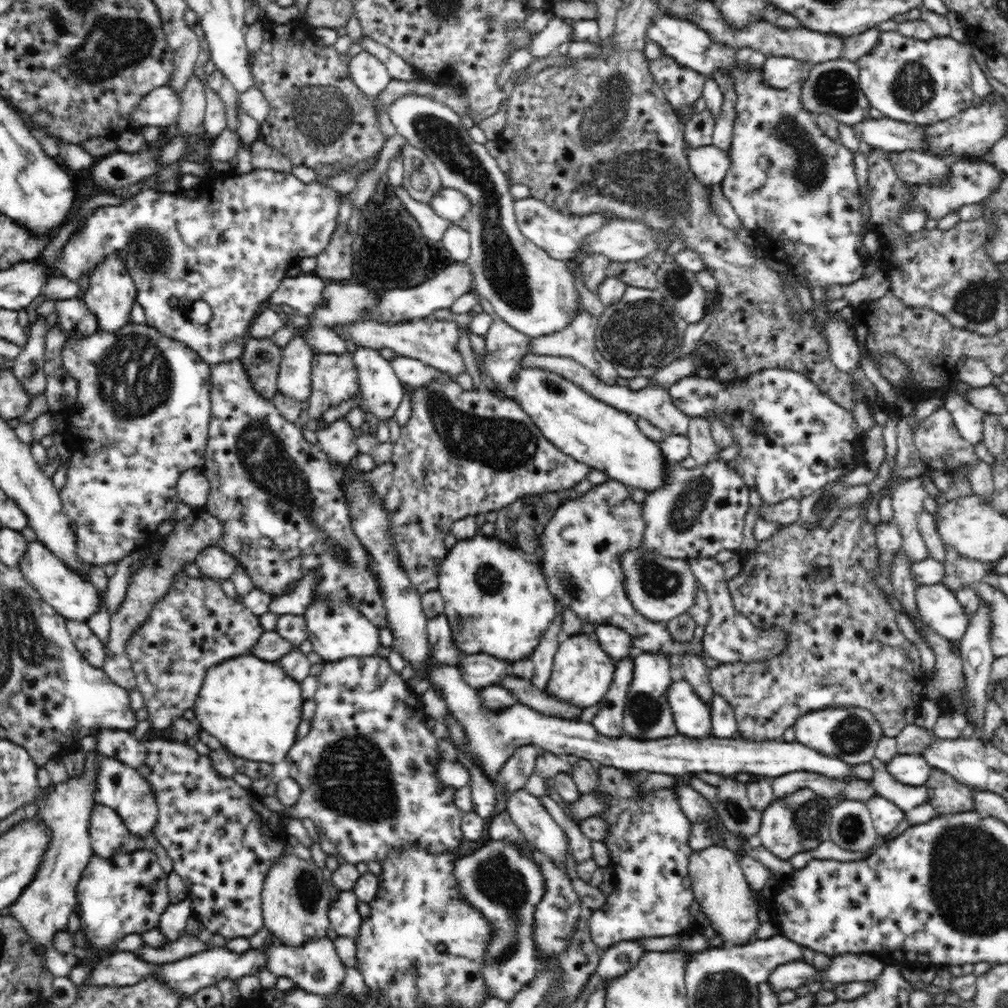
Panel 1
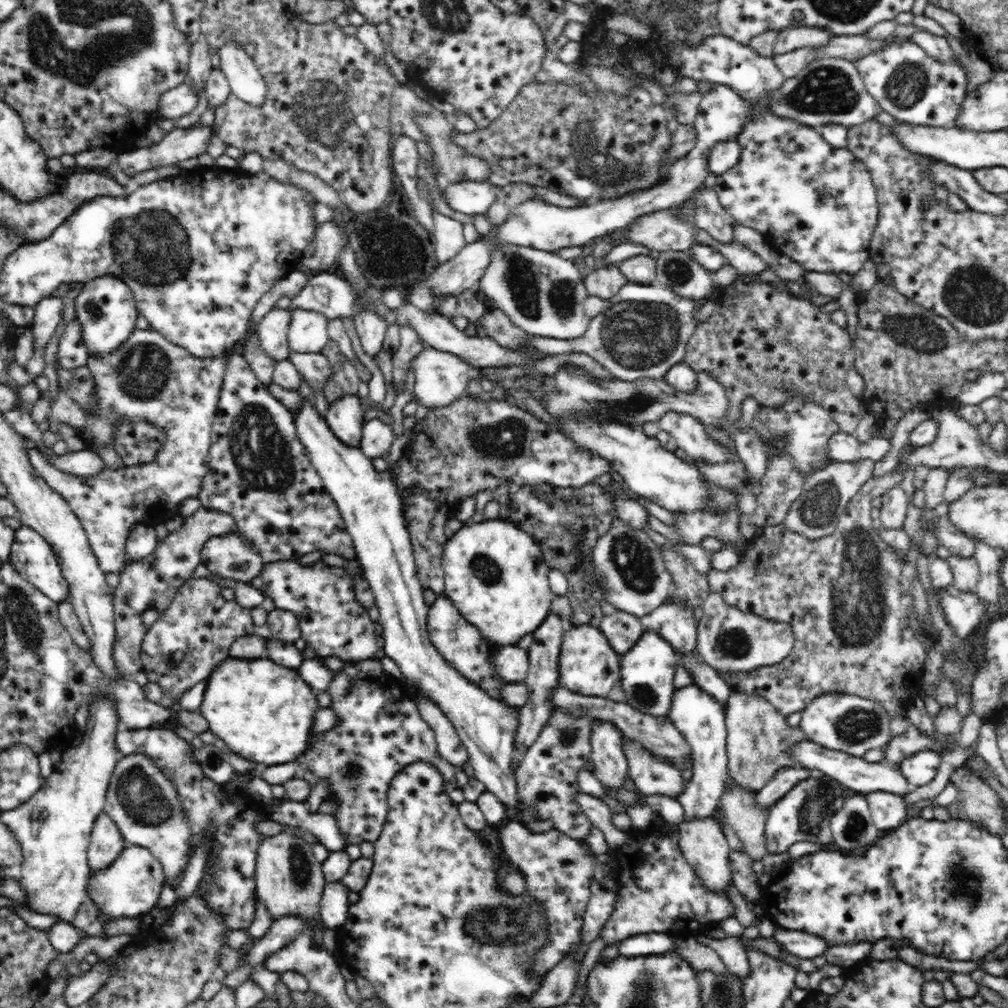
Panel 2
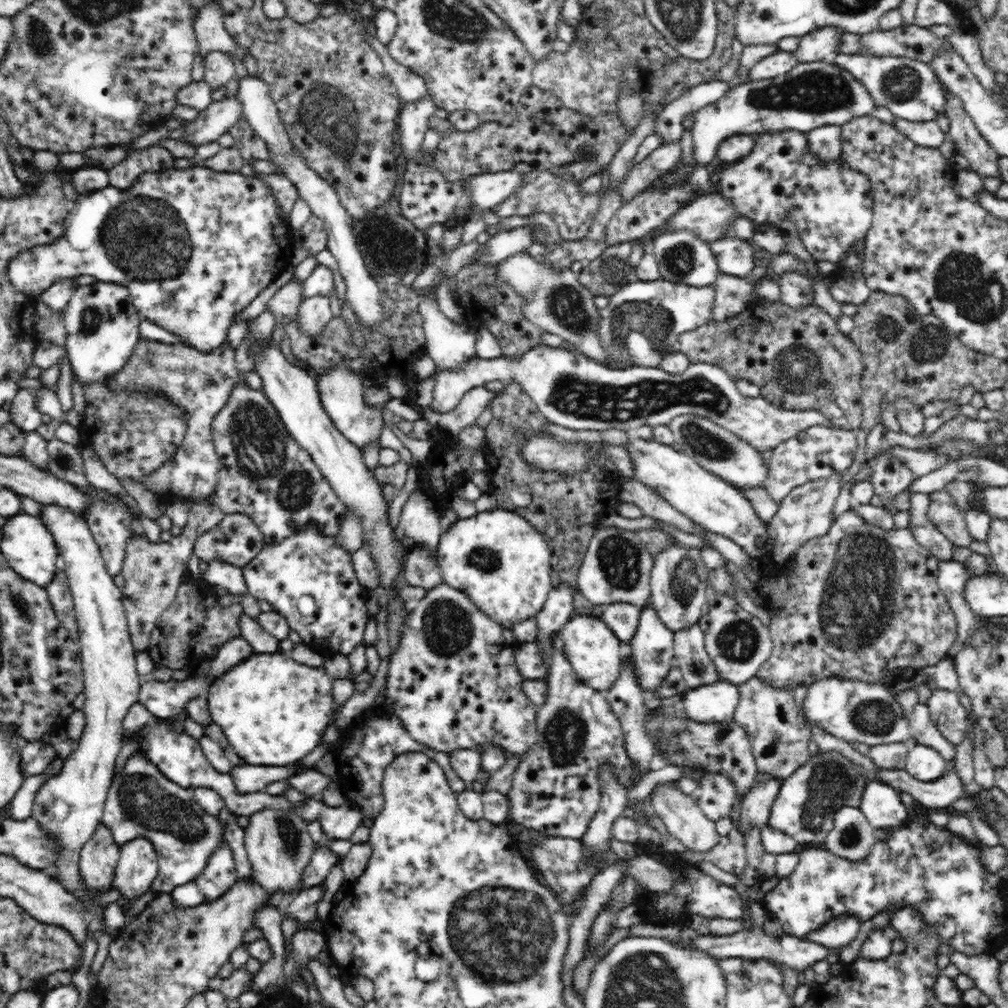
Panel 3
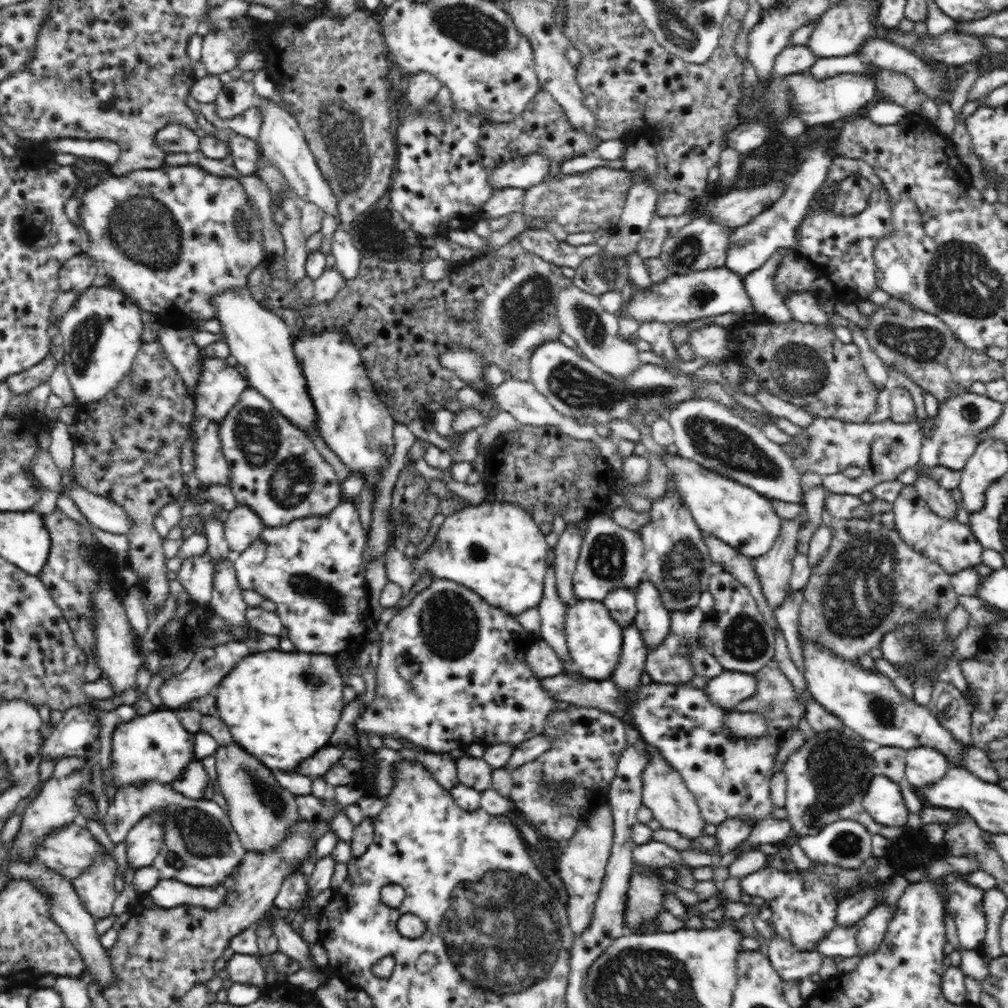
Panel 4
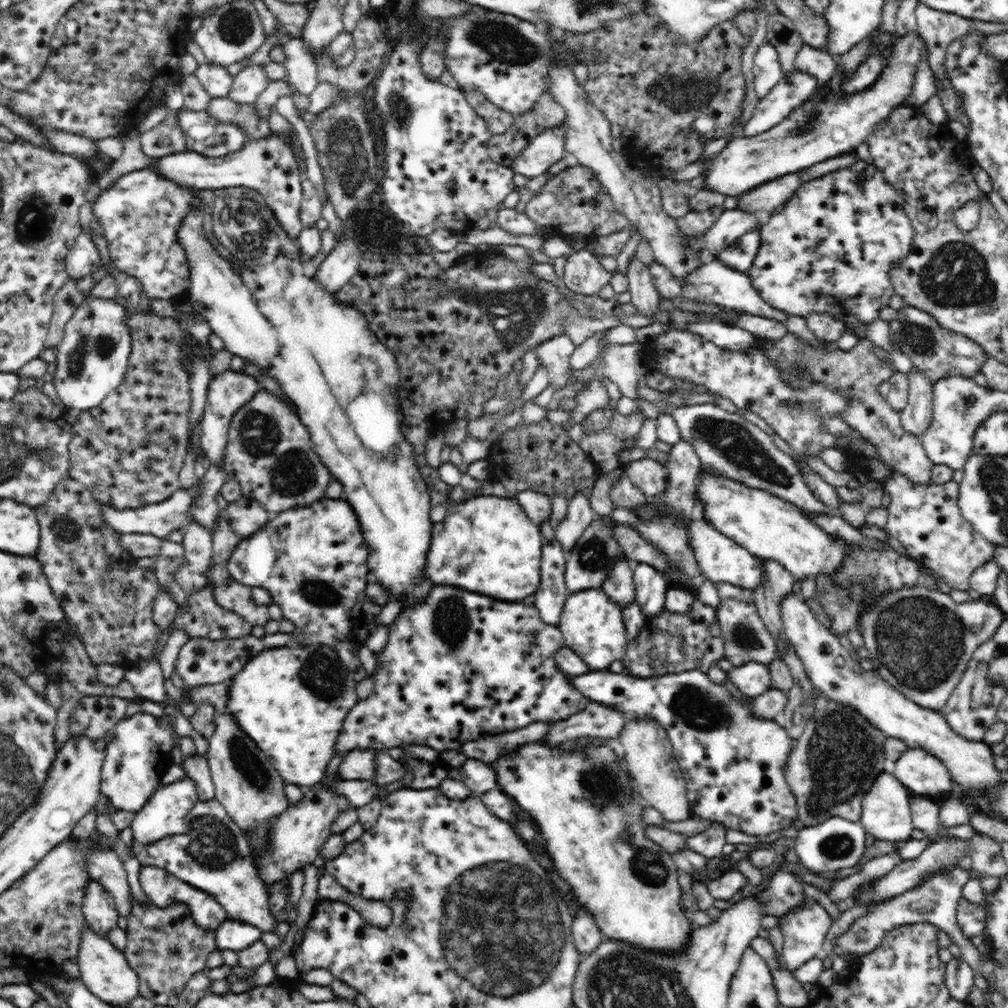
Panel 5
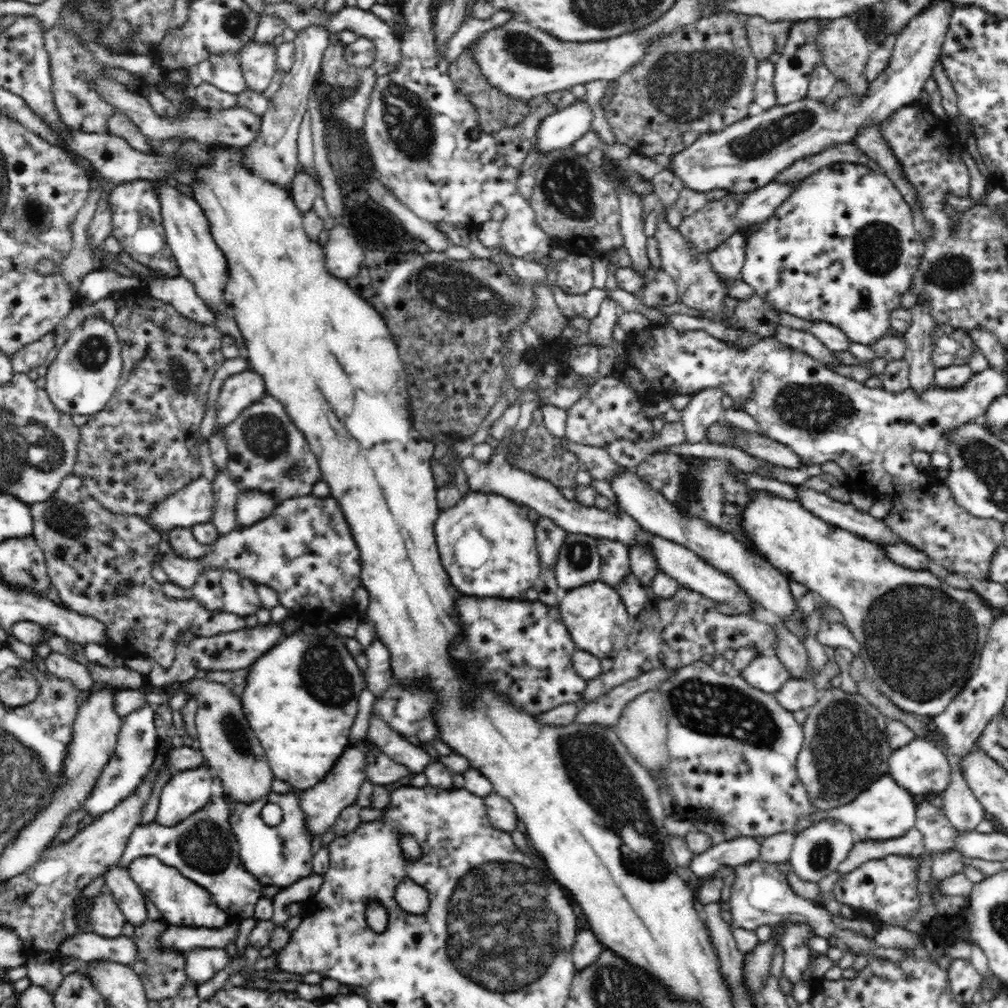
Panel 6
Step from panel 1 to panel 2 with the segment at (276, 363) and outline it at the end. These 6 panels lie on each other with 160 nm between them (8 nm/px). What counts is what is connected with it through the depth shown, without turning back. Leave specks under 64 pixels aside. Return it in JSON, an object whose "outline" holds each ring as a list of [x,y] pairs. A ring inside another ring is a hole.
{"outline":[[[272,308],[256,325],[259,347],[275,362],[289,358],[288,330],[292,309]]]}

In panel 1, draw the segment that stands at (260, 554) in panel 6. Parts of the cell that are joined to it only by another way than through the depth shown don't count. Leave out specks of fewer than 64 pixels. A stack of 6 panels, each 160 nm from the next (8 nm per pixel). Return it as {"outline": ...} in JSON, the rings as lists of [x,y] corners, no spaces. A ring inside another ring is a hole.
{"outline":[[[313,594],[312,604],[308,606],[304,620],[308,627],[308,640],[313,645],[313,652],[318,653],[324,662],[334,662],[349,657],[374,656],[381,646],[379,628],[347,602],[323,600]]]}

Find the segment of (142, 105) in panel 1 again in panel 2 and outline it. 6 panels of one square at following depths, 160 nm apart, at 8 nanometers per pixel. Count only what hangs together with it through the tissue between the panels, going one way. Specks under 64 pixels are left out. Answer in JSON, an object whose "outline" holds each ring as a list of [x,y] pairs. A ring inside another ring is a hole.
{"outline":[[[182,83],[165,91],[158,99],[158,118],[176,120],[189,114],[198,104],[198,93],[188,83]]]}

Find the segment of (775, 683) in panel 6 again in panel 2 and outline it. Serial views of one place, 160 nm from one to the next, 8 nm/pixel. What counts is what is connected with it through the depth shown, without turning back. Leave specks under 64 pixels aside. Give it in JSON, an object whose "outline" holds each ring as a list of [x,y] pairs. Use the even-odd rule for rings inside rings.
{"outline":[[[690,685],[675,690],[669,711],[670,721],[684,735],[692,749],[693,776],[684,793],[677,799],[682,803],[685,820],[712,817],[730,777],[726,752],[726,707],[698,686]]]}

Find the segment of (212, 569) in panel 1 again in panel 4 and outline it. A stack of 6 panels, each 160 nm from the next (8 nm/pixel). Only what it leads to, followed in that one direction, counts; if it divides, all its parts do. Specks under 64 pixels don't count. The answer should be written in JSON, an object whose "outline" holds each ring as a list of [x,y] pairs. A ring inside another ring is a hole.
{"outline":[[[237,504],[229,510],[223,522],[223,531],[233,555],[246,550],[264,527],[263,520],[247,506]]]}

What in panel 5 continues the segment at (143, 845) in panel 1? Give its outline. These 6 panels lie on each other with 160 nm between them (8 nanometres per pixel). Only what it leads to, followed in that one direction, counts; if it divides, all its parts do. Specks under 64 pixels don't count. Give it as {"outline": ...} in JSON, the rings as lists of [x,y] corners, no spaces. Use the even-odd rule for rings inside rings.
{"outline":[[[91,880],[86,885],[82,909],[85,923],[98,935],[106,936],[108,931],[117,927],[119,912],[114,905],[114,897],[102,883]]]}

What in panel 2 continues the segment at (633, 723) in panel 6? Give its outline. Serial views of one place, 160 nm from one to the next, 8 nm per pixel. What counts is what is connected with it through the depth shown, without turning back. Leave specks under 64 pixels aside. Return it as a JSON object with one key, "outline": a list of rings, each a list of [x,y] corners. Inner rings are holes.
{"outline":[[[714,817],[682,820],[677,828],[678,835],[680,835],[678,846],[703,886],[716,894],[727,894],[728,886],[733,881],[730,863],[728,863],[728,854],[730,854],[731,848]]]}

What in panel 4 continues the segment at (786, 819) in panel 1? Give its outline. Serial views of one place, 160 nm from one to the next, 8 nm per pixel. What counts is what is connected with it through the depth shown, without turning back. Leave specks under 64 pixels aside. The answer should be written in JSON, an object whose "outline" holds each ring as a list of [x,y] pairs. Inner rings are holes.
{"outline":[[[830,730],[830,732],[822,732],[822,734],[816,734],[812,740],[808,740],[804,746],[801,746],[798,750],[794,751],[787,759],[784,765],[784,772],[786,775],[786,802],[783,806],[783,811],[786,813],[786,818],[788,822],[791,824],[791,828],[793,828],[794,832],[796,832],[796,836],[814,836],[814,834],[818,834],[822,828],[828,826],[828,824],[832,824],[832,822],[836,822],[837,820],[844,819],[852,819],[856,822],[860,822],[862,824],[876,824],[876,821],[864,810],[862,806],[862,798],[868,792],[868,786],[870,786],[870,780],[874,778],[874,772],[872,772],[872,768],[874,768],[874,760],[870,758],[870,753],[868,750],[864,752],[864,748],[860,746],[860,744],[864,744],[864,740],[852,740],[852,734],[850,734],[850,738],[846,736],[846,734],[838,734],[838,732],[834,732],[834,730]]]}

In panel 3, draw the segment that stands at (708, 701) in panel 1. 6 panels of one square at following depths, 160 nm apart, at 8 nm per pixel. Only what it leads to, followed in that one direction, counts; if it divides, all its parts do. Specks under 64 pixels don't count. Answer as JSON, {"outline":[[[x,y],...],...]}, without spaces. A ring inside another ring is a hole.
{"outline":[[[675,539],[672,544],[654,556],[650,574],[651,606],[661,621],[673,632],[694,626],[701,617],[700,608],[707,602],[709,569],[704,565],[700,552],[703,548],[683,547]]]}

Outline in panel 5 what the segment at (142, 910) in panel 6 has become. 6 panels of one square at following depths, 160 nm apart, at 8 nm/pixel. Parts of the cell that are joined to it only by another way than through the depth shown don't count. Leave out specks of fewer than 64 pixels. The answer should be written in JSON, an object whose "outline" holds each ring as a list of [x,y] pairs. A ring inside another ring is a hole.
{"outline":[[[96,849],[88,854],[86,865],[92,881],[98,881],[114,897],[114,905],[120,915],[129,915],[134,898],[127,881],[124,863],[112,850]]]}

